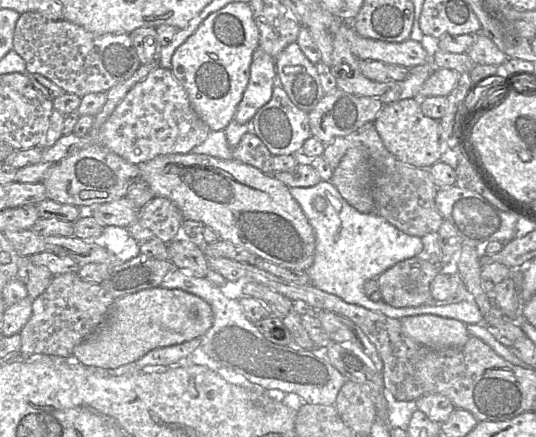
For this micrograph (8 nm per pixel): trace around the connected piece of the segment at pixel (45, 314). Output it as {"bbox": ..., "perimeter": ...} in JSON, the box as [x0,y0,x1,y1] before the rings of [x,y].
{"bbox":[18,272,114,358],"perimeter":[[[70,272],[53,276],[45,291],[32,301],[32,315],[19,332],[21,348],[18,353],[22,356],[46,354],[63,358],[74,357],[74,347],[90,336],[104,321],[114,299],[100,286],[88,283],[79,278],[77,273]]]}

